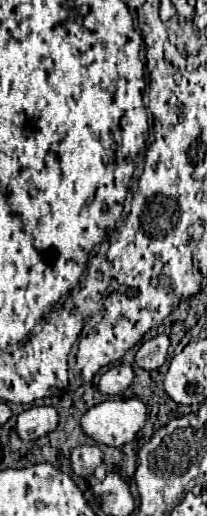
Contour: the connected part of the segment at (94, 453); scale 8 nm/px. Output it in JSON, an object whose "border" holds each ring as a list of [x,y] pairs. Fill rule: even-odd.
{"border":[[[95,444],[77,446],[71,452],[71,466],[73,472],[79,476],[91,476],[99,464],[103,464],[103,452]]]}

